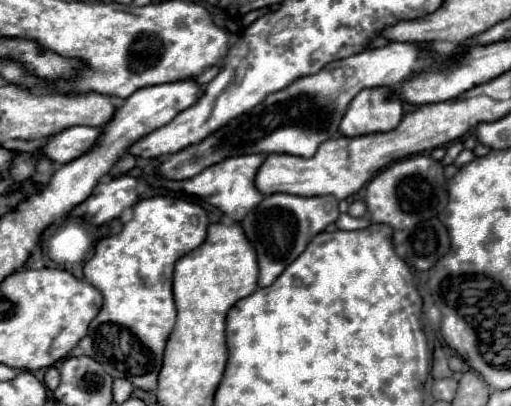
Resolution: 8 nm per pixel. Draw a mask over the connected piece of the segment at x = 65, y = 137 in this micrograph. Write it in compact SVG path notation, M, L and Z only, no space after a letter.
M80 125L68 127L52 135L46 141L46 145L40 149L40 153L50 157L58 165L64 165L72 161L72 157L80 157L80 153L92 149L98 135L100 135L98 127L80 127Z

